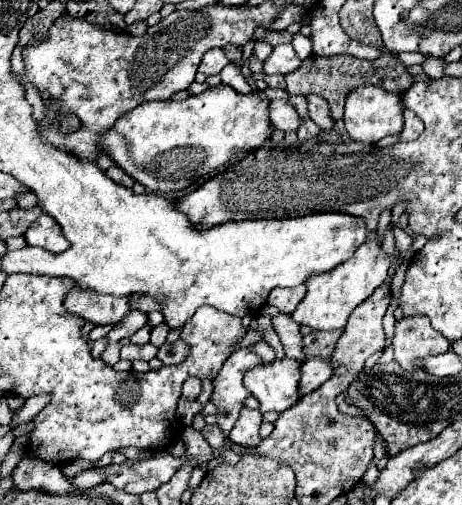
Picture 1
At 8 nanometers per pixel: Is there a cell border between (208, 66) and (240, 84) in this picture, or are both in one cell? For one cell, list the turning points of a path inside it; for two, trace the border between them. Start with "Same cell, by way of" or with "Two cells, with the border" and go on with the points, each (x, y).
Two cells, with the border (220, 74), (222, 72), (222, 69), (224, 69), (224, 67), (226, 67), (228, 63), (231, 63)

